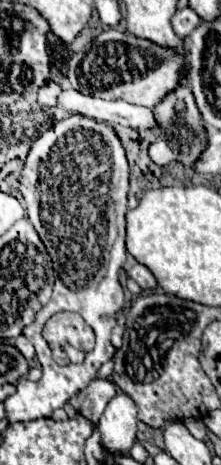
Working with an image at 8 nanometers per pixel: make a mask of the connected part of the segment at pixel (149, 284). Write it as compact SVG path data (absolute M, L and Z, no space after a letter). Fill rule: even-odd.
M134 264L132 270L128 272L128 276L142 288L142 290L154 290L156 288L156 278L152 276L152 272L142 266L142 264Z

